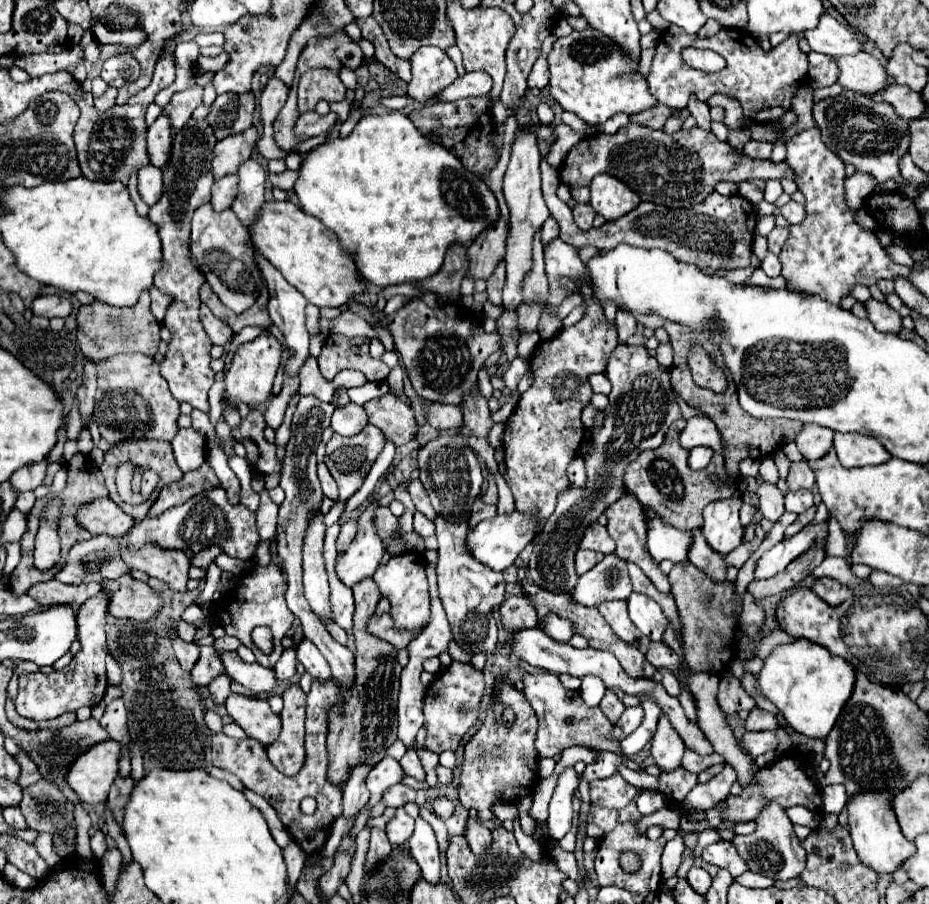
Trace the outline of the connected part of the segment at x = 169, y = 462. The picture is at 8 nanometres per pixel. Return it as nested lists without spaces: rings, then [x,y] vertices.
[[[129,439],[129,441],[123,441],[123,443],[115,445],[109,453],[105,453],[105,461],[103,461],[103,465],[101,465],[101,473],[103,473],[105,483],[107,483],[107,487],[109,487],[109,497],[111,497],[125,513],[129,513],[135,521],[141,521],[141,519],[147,517],[149,507],[153,505],[153,501],[149,499],[149,501],[145,501],[143,505],[127,505],[127,503],[123,503],[123,501],[119,499],[117,487],[115,487],[115,471],[117,471],[117,467],[119,467],[121,463],[133,463],[133,465],[143,465],[143,467],[147,467],[147,469],[153,469],[153,471],[159,473],[159,477],[161,477],[159,487],[165,487],[165,485],[169,485],[169,483],[175,483],[177,479],[183,477],[183,471],[181,471],[181,469],[177,467],[177,463],[175,463],[175,455],[173,455],[173,451],[171,451],[171,443],[167,443],[167,441],[155,441],[155,439],[149,439],[149,441],[133,441],[133,439]]]

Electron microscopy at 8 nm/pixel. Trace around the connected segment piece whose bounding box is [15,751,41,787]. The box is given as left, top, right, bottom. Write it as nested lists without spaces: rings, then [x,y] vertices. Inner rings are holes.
[[[19,751],[19,753],[15,755],[15,761],[17,761],[19,767],[21,767],[21,775],[19,775],[17,785],[21,785],[21,787],[29,787],[31,783],[35,783],[35,781],[41,779],[41,775],[39,775],[35,763],[25,755],[25,751]]]

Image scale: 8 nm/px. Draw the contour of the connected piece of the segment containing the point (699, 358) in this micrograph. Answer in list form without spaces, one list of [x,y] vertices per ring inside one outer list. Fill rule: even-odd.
[[[693,347],[689,351],[689,367],[693,373],[693,381],[699,387],[705,387],[717,393],[727,389],[725,371],[719,371],[719,367],[713,363],[713,357],[703,347]]]

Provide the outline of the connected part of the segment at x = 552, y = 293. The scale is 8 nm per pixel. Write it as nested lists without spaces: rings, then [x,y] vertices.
[[[555,239],[545,247],[545,273],[549,279],[549,297],[547,303],[551,307],[559,307],[565,295],[565,287],[561,287],[561,279],[577,279],[581,271],[585,271],[585,263],[579,259],[579,253],[573,245],[563,243],[561,239]]]

